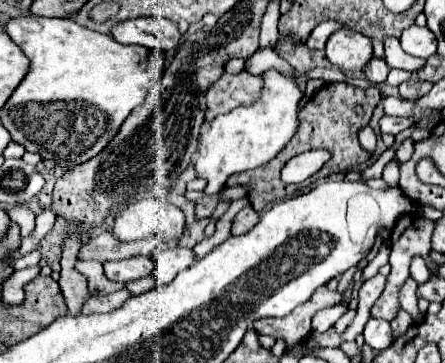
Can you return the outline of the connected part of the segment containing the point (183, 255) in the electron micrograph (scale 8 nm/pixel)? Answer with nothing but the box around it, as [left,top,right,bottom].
[152,243,194,285]

